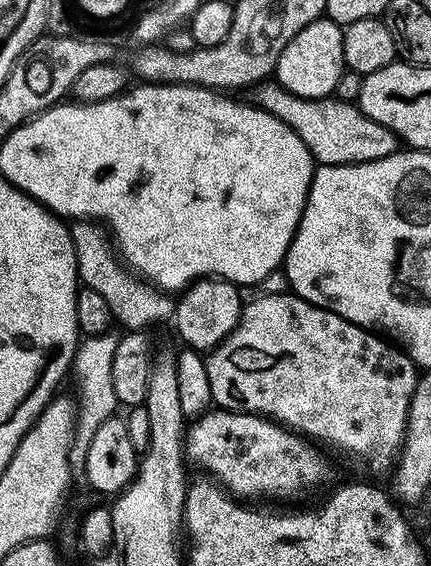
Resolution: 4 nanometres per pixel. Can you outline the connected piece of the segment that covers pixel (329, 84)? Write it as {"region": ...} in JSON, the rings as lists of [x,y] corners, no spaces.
{"region":[[[320,18],[309,22],[309,26],[305,26],[305,30],[301,30],[301,34],[297,34],[297,38],[285,46],[273,76],[281,87],[301,98],[322,100],[334,93],[344,71],[343,28],[332,20]]]}

